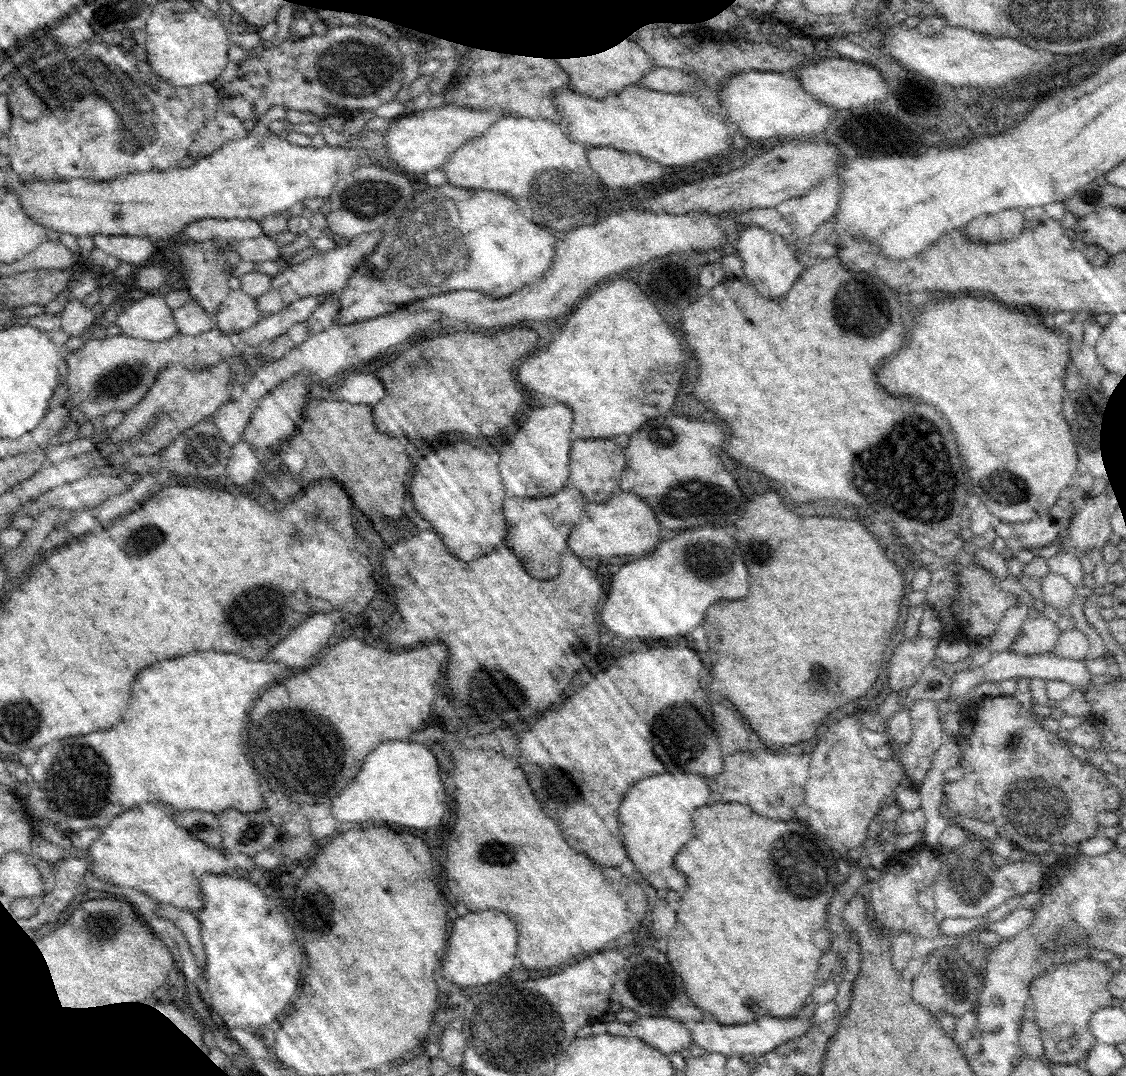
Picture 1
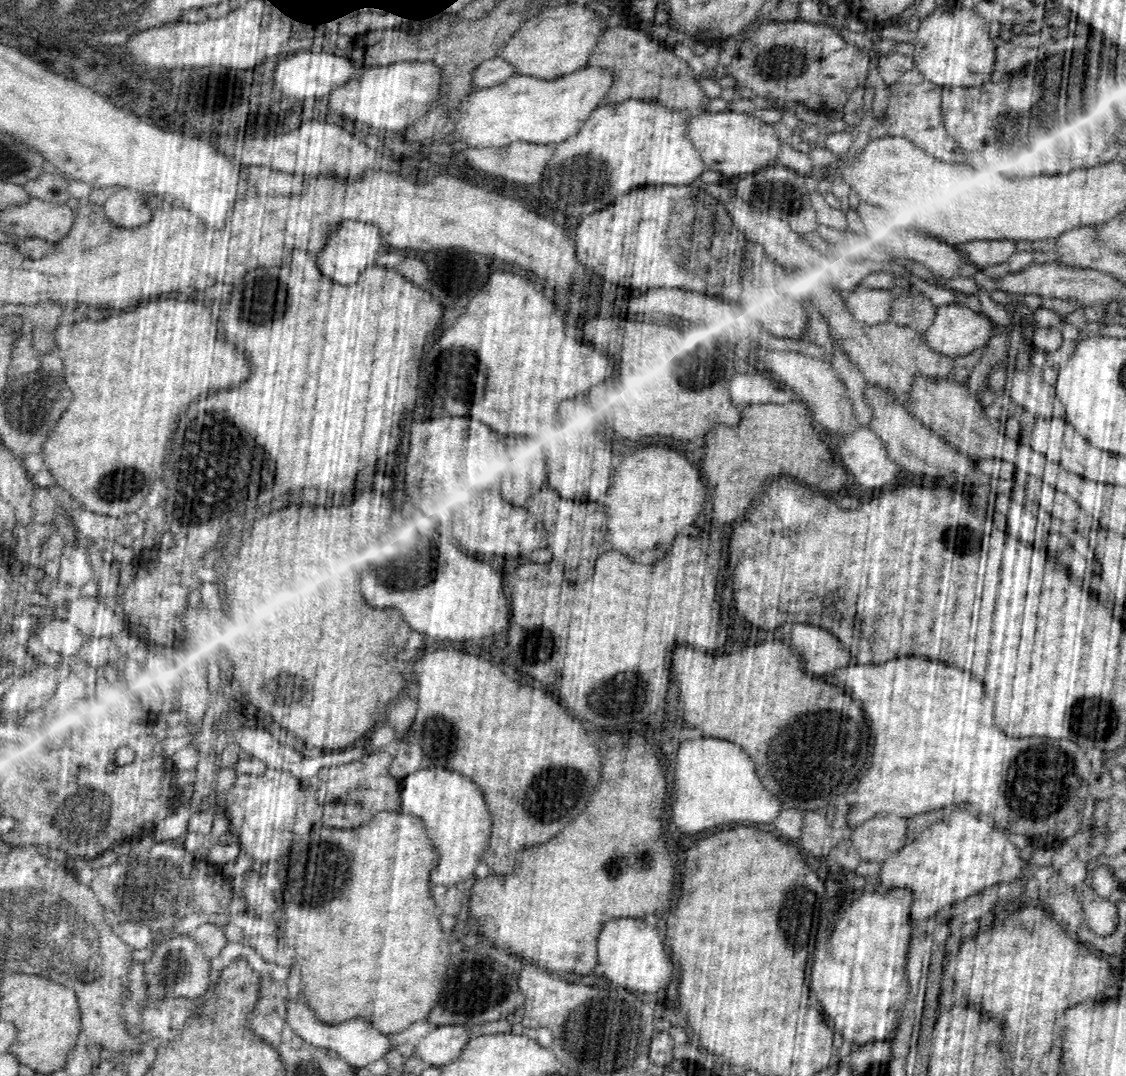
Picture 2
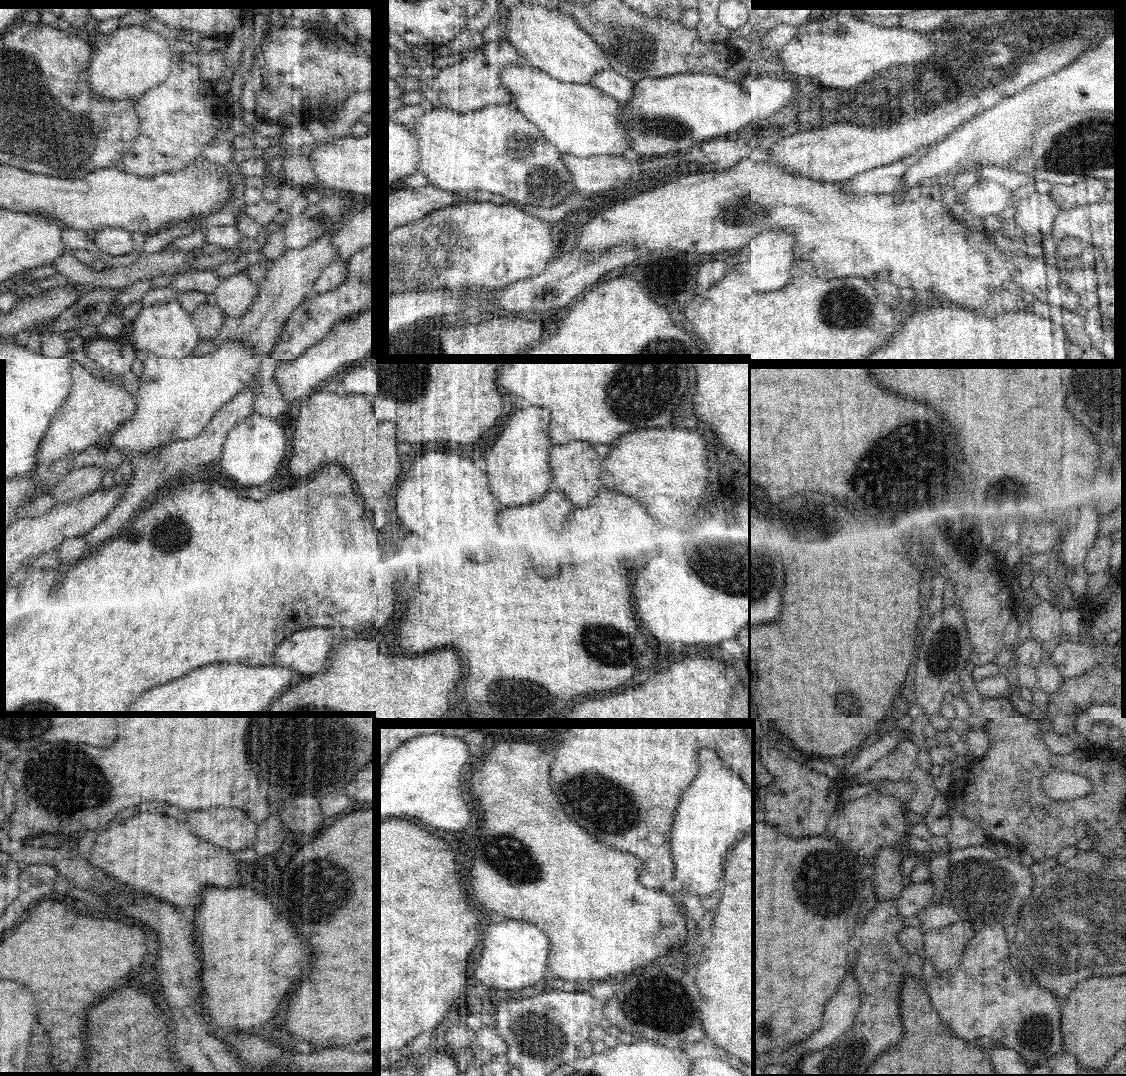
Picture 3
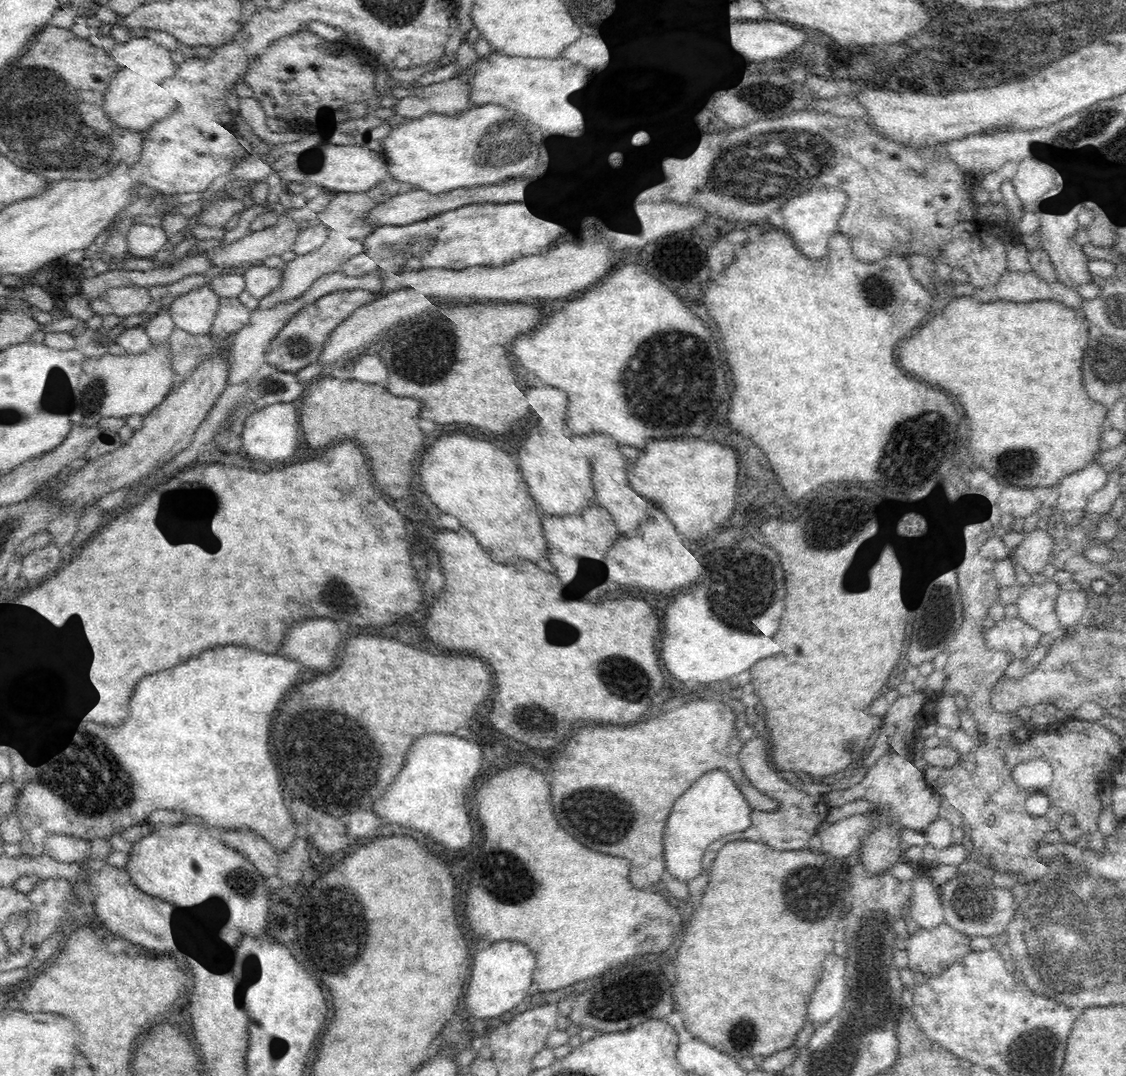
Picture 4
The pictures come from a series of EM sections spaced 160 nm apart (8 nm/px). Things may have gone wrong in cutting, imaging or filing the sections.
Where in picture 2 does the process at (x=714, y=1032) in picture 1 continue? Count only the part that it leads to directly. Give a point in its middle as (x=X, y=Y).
(x=359, y=1043)

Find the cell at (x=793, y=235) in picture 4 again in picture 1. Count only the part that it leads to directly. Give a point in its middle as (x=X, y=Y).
(x=769, y=265)

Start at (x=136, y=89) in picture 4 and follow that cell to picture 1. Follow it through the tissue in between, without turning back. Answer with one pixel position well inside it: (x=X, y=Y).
(x=187, y=45)

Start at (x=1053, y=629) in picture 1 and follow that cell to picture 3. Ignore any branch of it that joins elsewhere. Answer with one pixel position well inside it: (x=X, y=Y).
(x=1045, y=624)

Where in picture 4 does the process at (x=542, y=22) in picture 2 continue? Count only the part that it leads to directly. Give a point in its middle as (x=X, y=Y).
(x=531, y=23)

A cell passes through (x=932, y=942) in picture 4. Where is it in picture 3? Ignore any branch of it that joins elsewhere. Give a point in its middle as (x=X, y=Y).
(x=945, y=947)

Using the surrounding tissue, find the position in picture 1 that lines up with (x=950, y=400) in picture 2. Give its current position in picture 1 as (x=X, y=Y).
(x=168, y=396)

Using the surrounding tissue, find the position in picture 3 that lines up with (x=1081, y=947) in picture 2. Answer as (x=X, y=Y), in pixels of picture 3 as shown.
(x=14, y=930)

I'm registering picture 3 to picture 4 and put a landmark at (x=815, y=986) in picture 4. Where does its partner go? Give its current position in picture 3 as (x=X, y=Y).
(x=834, y=987)

